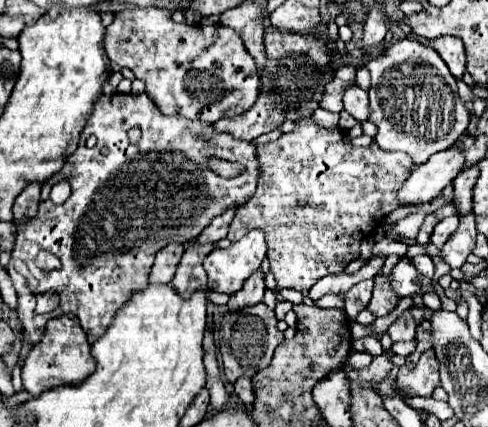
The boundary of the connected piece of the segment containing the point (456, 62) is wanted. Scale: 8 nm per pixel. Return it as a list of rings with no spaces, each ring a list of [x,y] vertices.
[[[414,33],[409,34],[407,38],[409,40],[417,40],[425,46],[435,48],[437,54],[443,58],[443,62],[449,66],[451,74],[457,80],[463,78],[463,74],[465,74],[465,48],[463,48],[463,42],[461,40],[457,40],[453,36],[428,40]]]

